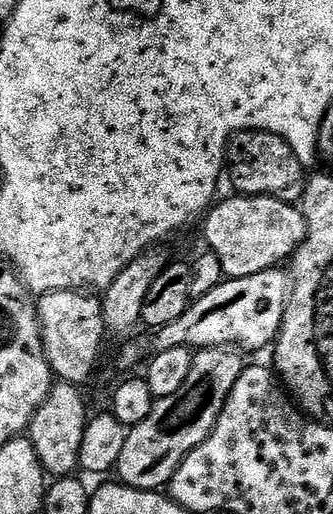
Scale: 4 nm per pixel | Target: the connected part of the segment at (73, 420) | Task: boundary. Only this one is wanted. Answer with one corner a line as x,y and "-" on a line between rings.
53,384
48,397
38,407
38,411
32,416
31,425
26,430
45,474
68,475
80,464
82,435
90,420
90,412
88,413
87,407
84,406
84,397
80,392
75,385

